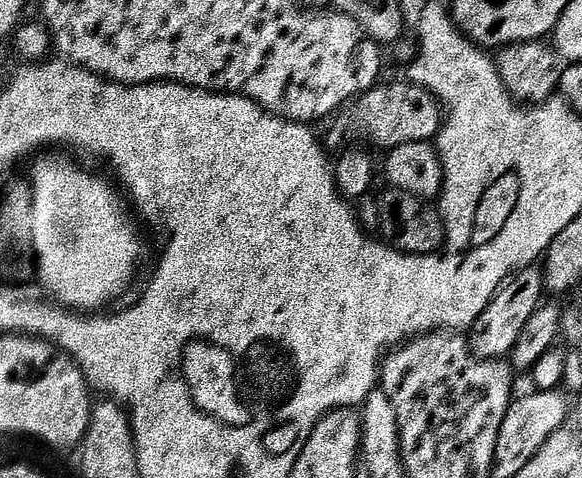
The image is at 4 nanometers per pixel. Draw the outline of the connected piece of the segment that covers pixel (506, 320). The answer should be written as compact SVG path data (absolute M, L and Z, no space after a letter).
M531 265L522 271L514 272L494 294L488 309L484 309L484 313L480 313L480 317L476 317L474 324L468 328L470 348L475 357L505 360L516 345L516 341L519 340L528 319L544 303L542 295L544 296L544 284L541 266Z

